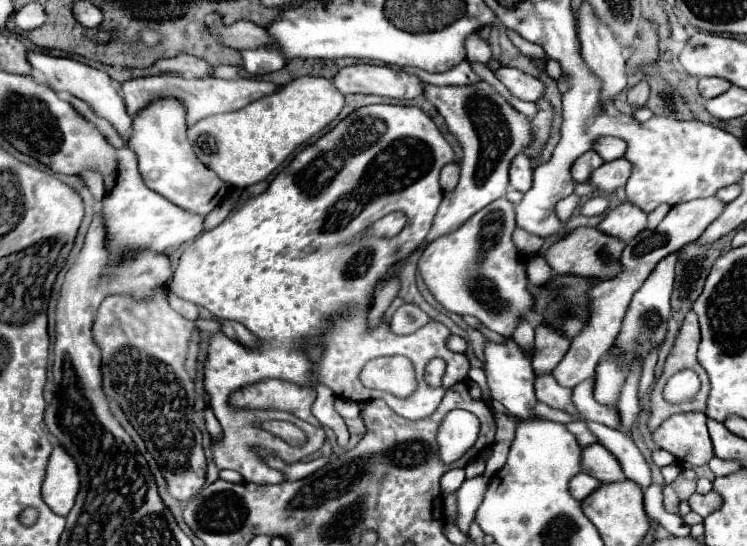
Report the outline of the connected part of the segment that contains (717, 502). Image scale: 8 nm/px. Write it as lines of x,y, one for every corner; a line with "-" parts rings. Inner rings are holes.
713,491
707,493
707,495
693,493
693,495
687,499
687,503
689,503
691,511
699,513
701,517
707,517
709,513
713,513
713,511
717,511
717,509
721,507
721,499
719,499
719,495
715,495

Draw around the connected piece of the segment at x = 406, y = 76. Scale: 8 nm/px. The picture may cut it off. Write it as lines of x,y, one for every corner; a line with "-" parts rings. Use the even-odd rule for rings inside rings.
351,65
337,73
333,79
341,93
381,95
389,99
417,99
423,95
423,81
403,69
377,67
377,65

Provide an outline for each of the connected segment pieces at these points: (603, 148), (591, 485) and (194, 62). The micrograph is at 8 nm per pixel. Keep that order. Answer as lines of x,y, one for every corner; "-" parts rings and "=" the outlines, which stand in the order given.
607,137
607,139
599,139
599,143
595,143
595,151
599,151
599,155
603,155
605,161
613,161
613,159
619,159
625,155
627,143
617,137
=
579,473
579,475
575,475
575,477
571,479
569,491
571,491
571,495
573,495
577,501
583,501
583,499
589,497
599,485
601,485
601,483
599,483
597,479
593,479
591,475
=
177,55
171,59
161,59
155,63
155,67
161,73
177,73
183,77
209,77
213,75
213,65
209,65
205,59
193,57
193,55

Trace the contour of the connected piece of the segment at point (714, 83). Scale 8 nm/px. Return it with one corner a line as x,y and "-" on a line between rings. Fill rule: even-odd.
703,77
699,79
699,91
705,99
713,99
717,95
721,95
723,91
727,91
731,87
729,81
719,79
719,77

